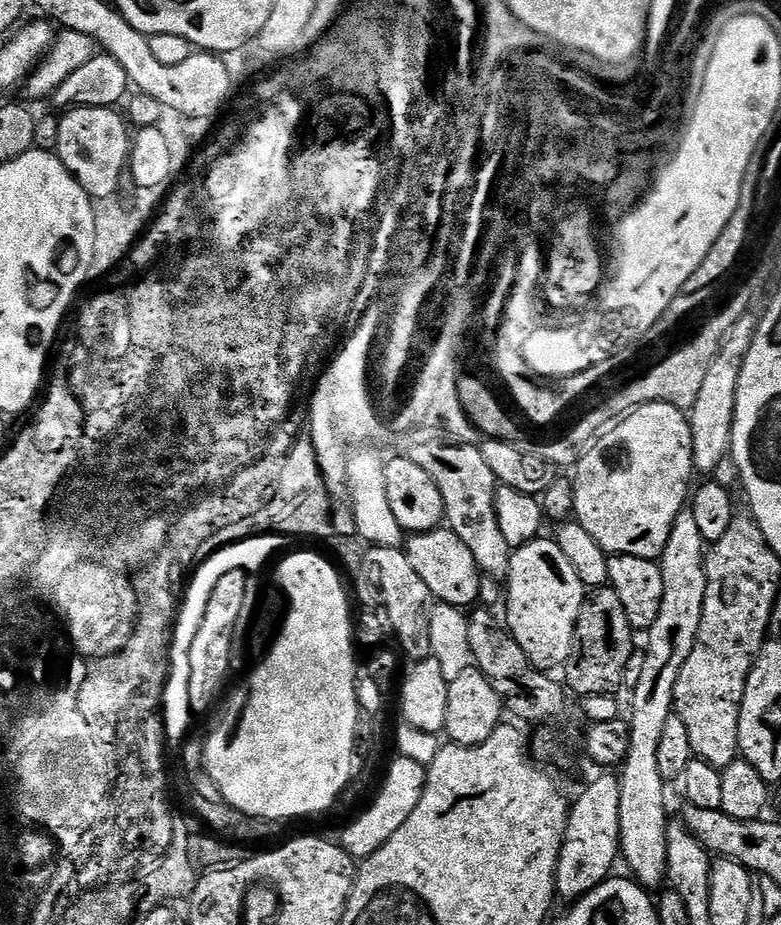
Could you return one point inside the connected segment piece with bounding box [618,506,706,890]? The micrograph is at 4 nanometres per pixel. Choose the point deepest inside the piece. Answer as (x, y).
(643, 819)

